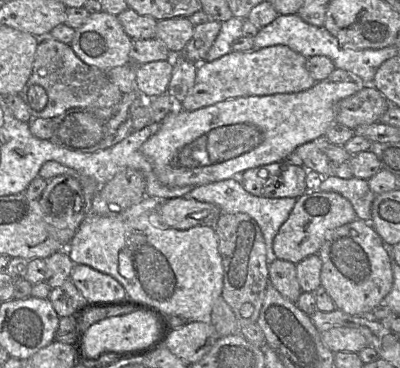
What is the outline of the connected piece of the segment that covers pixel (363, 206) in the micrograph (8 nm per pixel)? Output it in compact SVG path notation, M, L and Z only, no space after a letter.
M330 175L323 177L319 191L342 195L352 204L357 218L371 224L371 208L376 195L370 189L367 180L355 176L342 179Z

